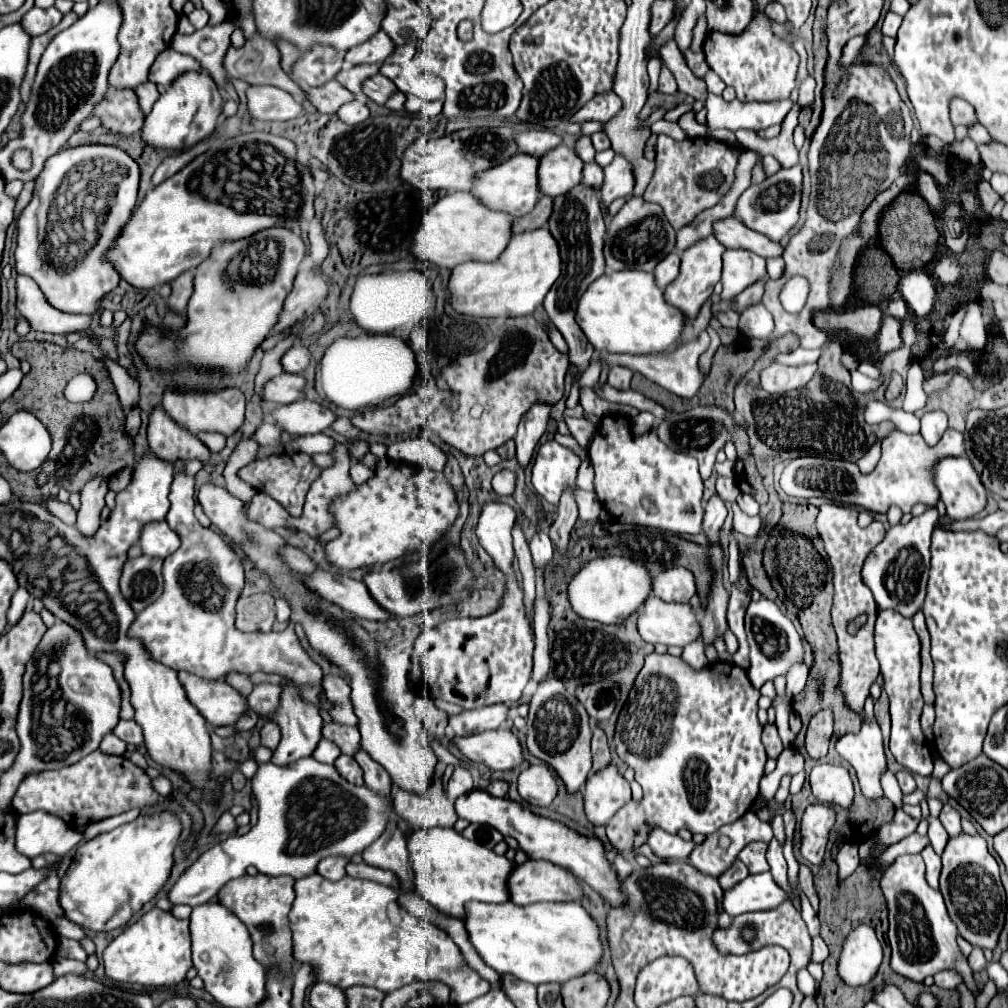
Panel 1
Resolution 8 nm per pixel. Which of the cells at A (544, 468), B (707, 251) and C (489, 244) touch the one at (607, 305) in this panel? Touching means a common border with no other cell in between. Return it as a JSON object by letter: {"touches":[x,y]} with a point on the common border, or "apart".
{"A":"apart","B":{"touches":[675,307]},"C":"apart"}

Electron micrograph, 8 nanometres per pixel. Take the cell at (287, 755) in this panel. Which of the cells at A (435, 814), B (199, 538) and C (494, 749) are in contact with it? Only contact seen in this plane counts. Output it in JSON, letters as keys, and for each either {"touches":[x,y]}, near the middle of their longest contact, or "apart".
{"A":"apart","B":{"touches":[291,681]},"C":"apart"}

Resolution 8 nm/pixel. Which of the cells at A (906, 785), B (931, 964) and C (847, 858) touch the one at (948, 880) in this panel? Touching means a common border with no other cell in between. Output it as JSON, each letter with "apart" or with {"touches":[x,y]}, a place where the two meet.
{"A":"apart","B":{"touches":[948,912]},"C":"apart"}

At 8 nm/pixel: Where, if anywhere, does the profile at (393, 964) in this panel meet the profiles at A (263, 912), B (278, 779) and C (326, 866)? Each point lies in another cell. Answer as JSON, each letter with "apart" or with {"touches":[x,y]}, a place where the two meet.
{"A":{"touches":[289,922]},"B":{"touches":[305,875]},"C":{"touches":[329,879]}}

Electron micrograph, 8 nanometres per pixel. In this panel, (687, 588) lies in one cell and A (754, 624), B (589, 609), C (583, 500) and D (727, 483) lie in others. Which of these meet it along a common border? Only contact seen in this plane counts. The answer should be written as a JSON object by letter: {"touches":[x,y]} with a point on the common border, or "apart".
{"A":"apart","B":{"touches":[650,584]},"C":"apart","D":"apart"}

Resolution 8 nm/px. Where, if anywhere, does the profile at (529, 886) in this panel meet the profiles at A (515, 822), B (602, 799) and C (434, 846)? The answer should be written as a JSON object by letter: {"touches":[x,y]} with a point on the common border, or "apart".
{"A":{"touches":[557,865]},"B":"apart","C":{"touches":[505,881]}}

